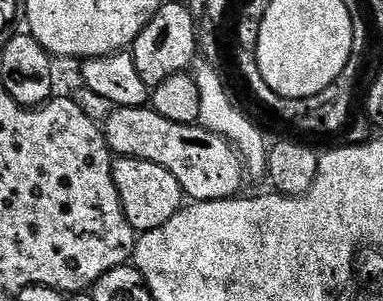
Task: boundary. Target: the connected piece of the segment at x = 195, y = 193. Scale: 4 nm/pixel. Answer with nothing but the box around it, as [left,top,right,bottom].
[104,106,244,201]

